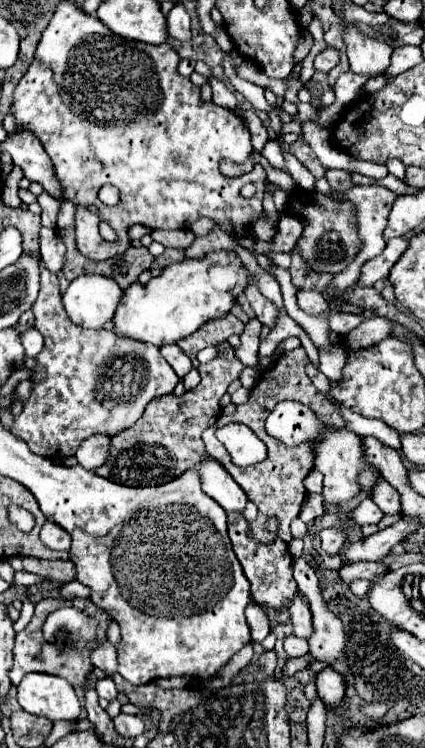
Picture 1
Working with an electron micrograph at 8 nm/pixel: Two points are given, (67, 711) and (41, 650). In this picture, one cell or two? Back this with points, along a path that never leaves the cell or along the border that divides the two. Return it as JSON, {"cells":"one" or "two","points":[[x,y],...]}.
{"cells":"two","points":[[17,687],[21,684],[25,675],[35,672],[63,677],[63,679],[69,681],[78,690]]}

